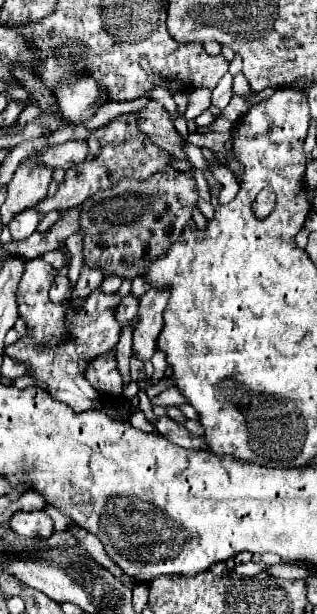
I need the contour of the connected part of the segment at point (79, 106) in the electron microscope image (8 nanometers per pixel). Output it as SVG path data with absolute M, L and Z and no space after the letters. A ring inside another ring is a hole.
M82 76L76 84L58 86L58 104L62 116L66 116L74 124L84 124L96 116L100 104L96 104L100 96L100 88L94 78Z

